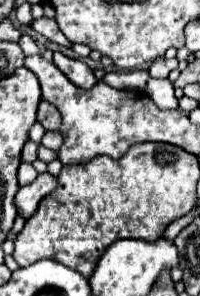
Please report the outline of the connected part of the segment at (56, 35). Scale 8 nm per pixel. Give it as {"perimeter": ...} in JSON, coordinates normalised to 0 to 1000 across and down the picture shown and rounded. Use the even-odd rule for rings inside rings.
{"perimeter":[[[195,61],[195,68],[165,68],[155,74],[155,88],[205,115],[205,122],[225,122],[235,135],[255,135],[255,142],[275,142],[275,149],[305,149],[305,155],[335,155],[335,162],[355,162],[355,142],[325,128],[325,115],[295,101],[295,88],[285,88],[285,74],[275,74],[275,61]]]}

